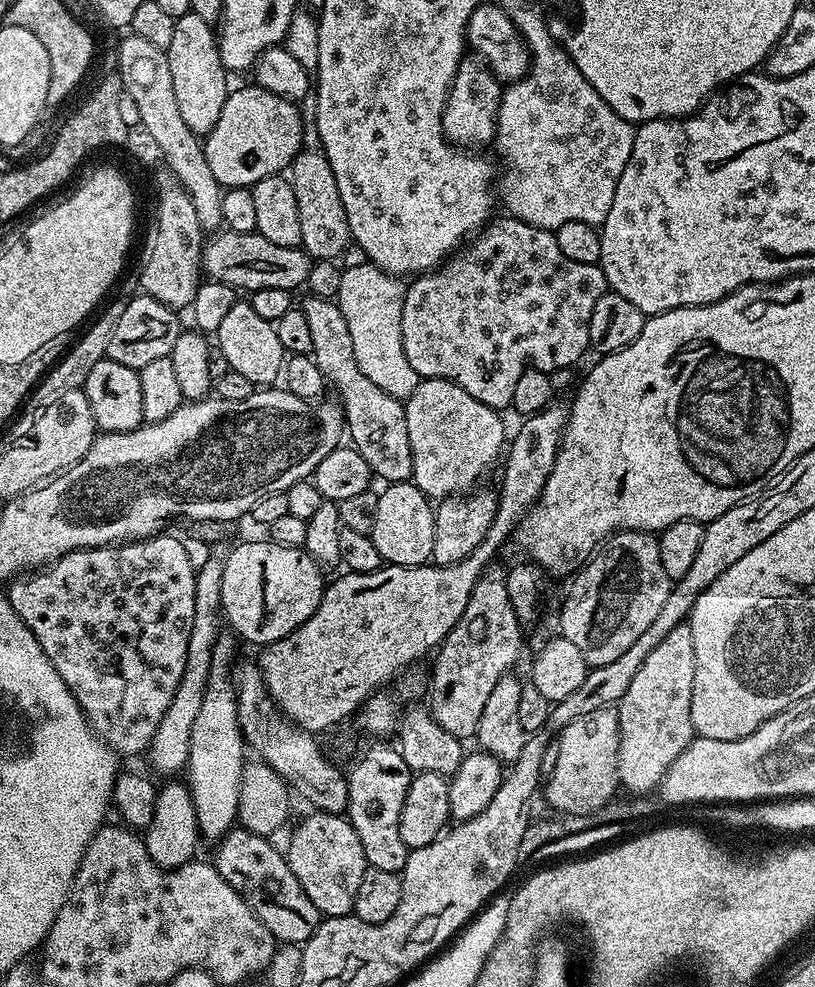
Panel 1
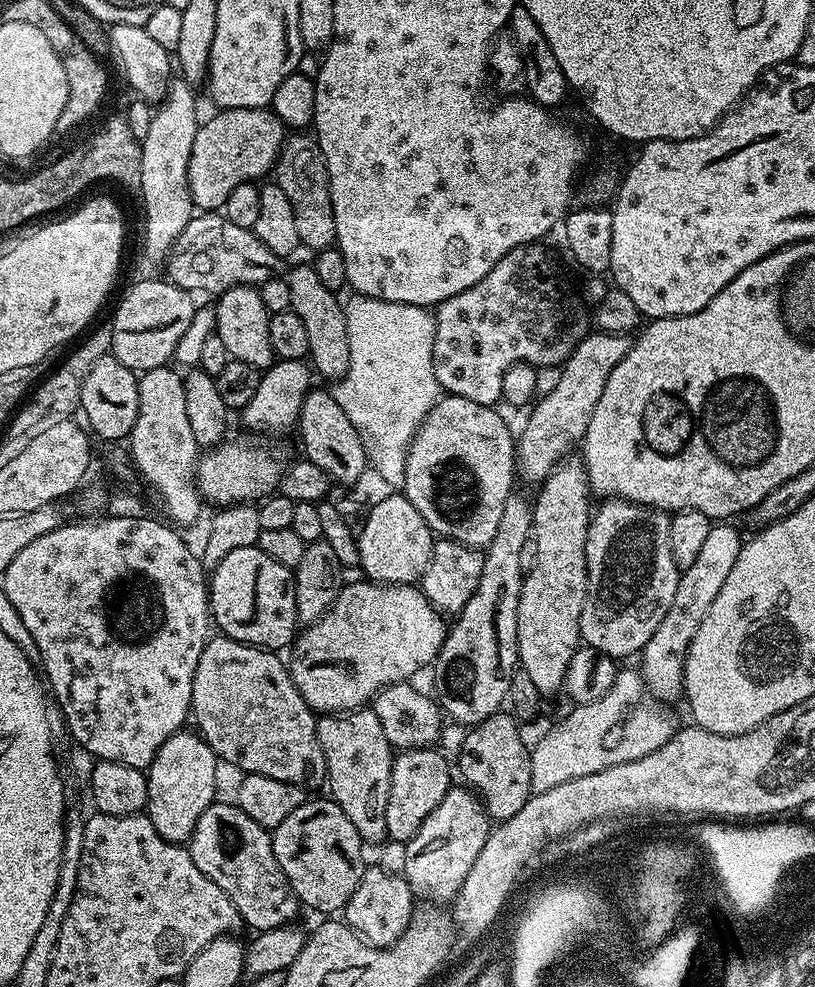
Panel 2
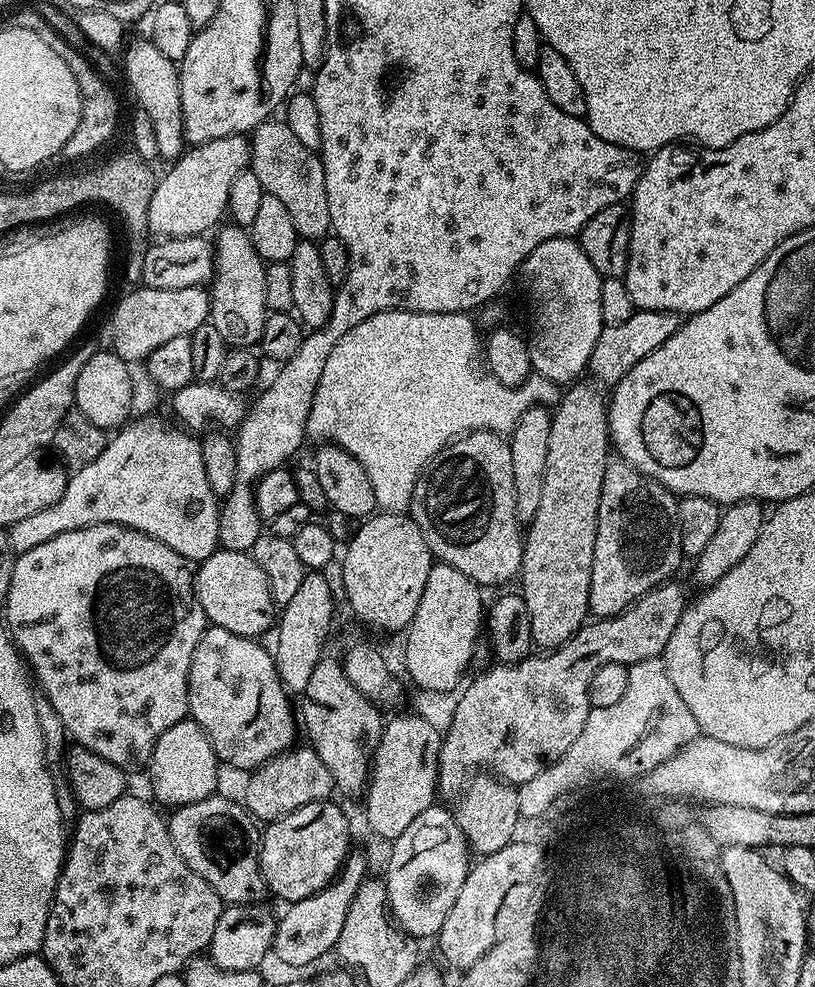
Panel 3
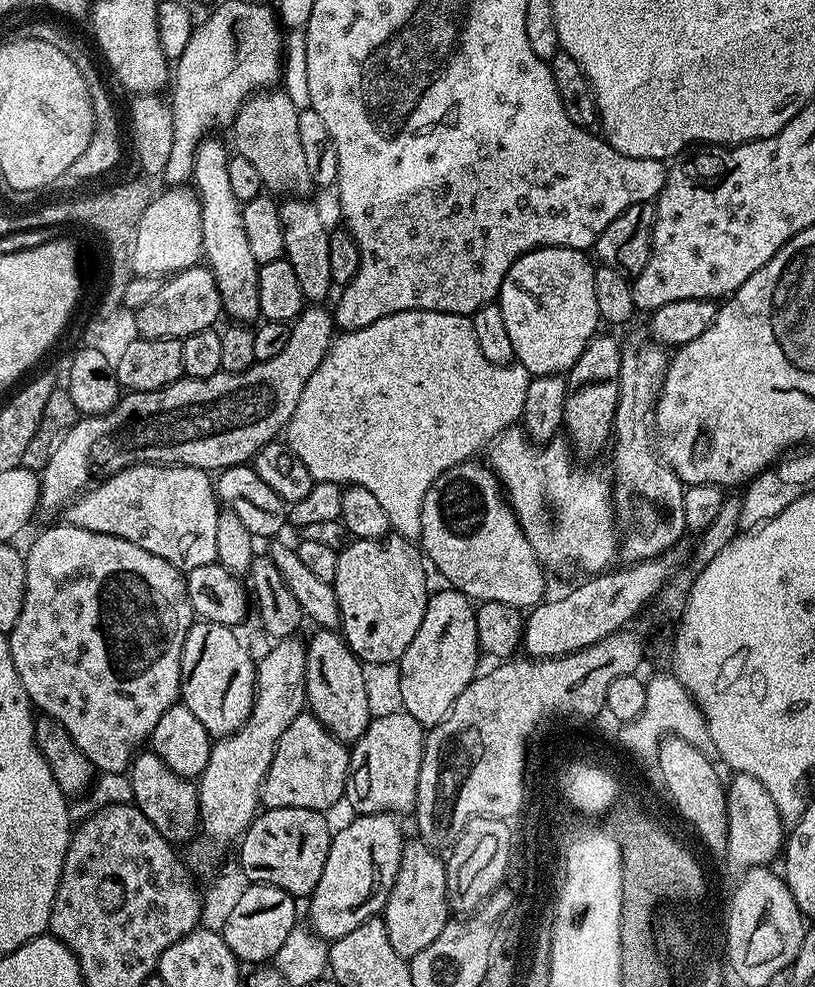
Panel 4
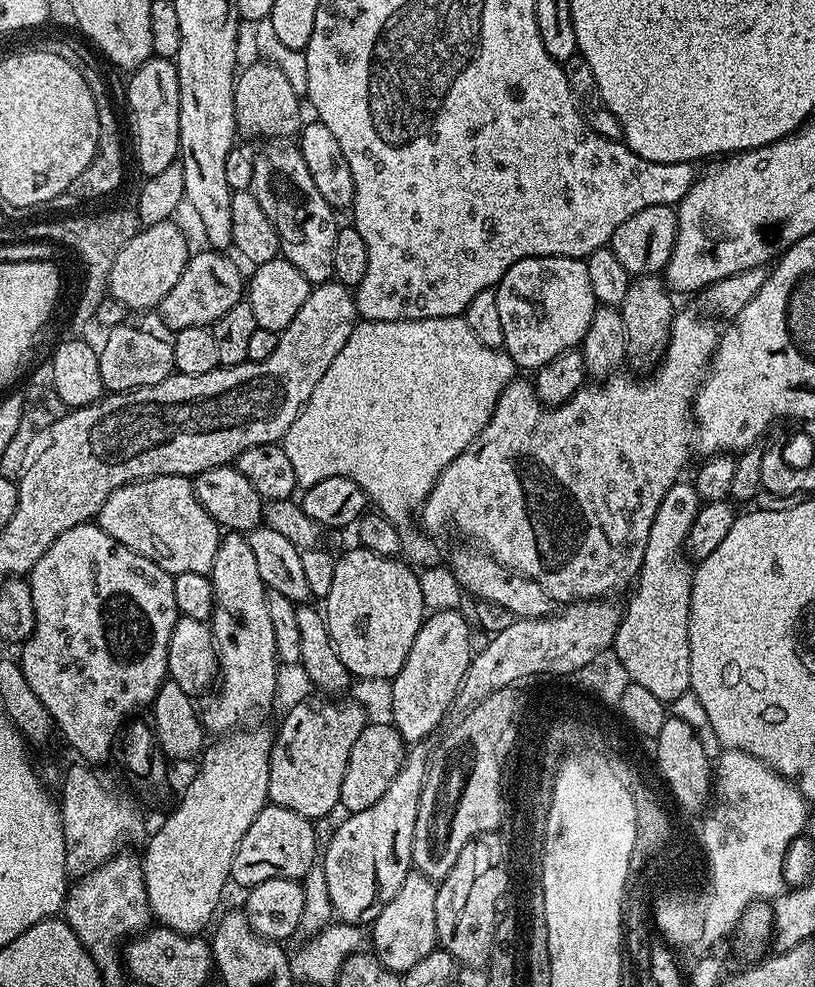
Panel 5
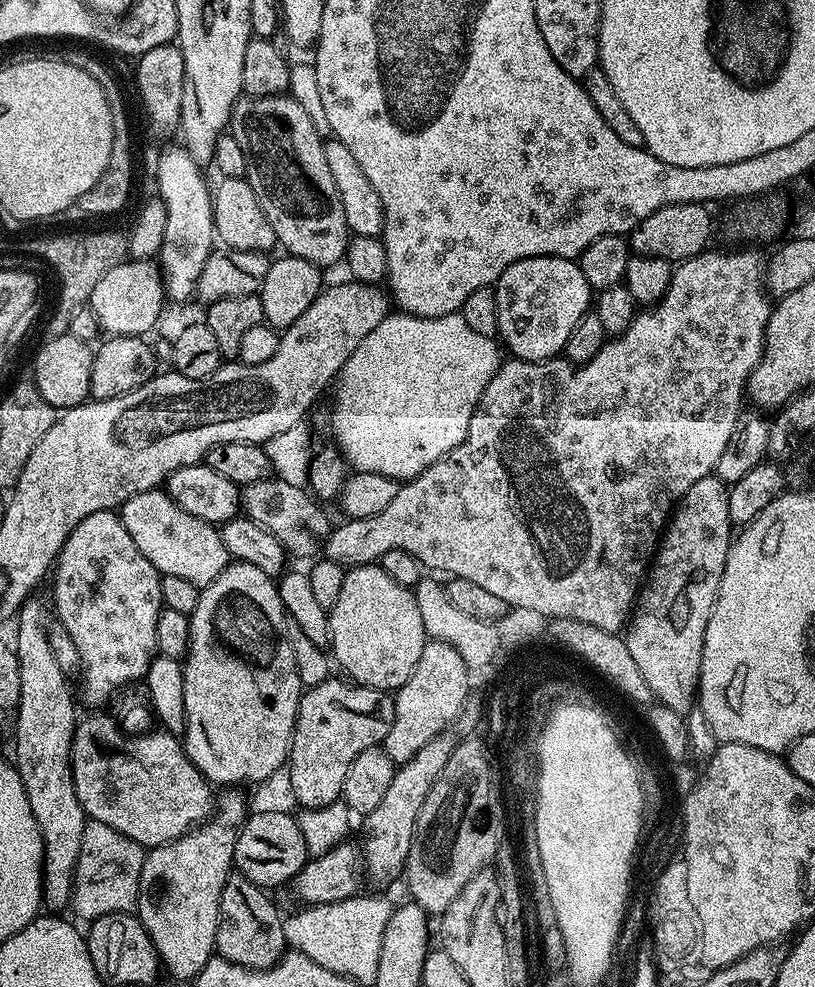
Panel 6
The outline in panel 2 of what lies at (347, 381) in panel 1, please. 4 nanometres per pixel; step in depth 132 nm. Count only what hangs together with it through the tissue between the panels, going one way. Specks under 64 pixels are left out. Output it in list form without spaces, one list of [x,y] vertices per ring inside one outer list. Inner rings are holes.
[[[311,263],[300,264],[286,276],[290,286],[290,311],[298,314],[306,325],[306,334],[310,337],[310,364],[317,373],[320,372],[335,382],[348,372],[348,339],[346,338],[346,314],[341,297],[335,292],[326,290],[326,286],[318,279],[315,267]]]

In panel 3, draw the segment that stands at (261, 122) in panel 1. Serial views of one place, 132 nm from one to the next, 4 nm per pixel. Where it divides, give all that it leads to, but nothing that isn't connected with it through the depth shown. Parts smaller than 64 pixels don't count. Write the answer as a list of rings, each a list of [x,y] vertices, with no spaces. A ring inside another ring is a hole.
[[[243,135],[214,138],[214,142],[189,147],[167,165],[168,173],[157,179],[148,211],[149,233],[153,237],[167,239],[211,233],[221,223],[219,220],[225,219],[230,185],[238,174],[245,172],[249,164],[250,144]]]

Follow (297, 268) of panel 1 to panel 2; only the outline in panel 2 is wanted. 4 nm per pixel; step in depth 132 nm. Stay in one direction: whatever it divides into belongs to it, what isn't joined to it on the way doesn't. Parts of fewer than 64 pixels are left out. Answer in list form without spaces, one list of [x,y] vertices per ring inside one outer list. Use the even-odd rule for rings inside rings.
[[[204,210],[193,215],[174,246],[168,252],[164,266],[173,284],[193,294],[206,292],[219,296],[238,285],[259,286],[281,275],[283,259],[267,249],[251,228],[235,226],[216,210]]]

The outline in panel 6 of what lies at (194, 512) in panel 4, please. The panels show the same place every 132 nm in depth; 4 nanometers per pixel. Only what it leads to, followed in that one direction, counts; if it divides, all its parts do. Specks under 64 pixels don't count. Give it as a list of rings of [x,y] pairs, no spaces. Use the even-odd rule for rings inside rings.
[[[160,488],[134,494],[134,498],[120,505],[118,515],[130,538],[134,538],[134,546],[146,554],[161,576],[186,578],[186,582],[202,590],[214,582],[230,562],[226,546],[222,546],[219,527],[207,524],[202,518],[194,518],[194,514],[186,514],[186,510],[182,510],[182,506]]]

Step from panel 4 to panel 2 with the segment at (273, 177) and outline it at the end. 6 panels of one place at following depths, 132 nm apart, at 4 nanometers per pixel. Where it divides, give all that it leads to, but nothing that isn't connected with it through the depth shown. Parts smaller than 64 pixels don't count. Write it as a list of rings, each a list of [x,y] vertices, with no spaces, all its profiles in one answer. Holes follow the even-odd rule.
[[[292,134],[285,139],[274,165],[274,183],[290,198],[301,245],[312,252],[331,247],[336,241],[334,206],[330,202],[330,182],[326,158],[320,145],[308,134]]]

